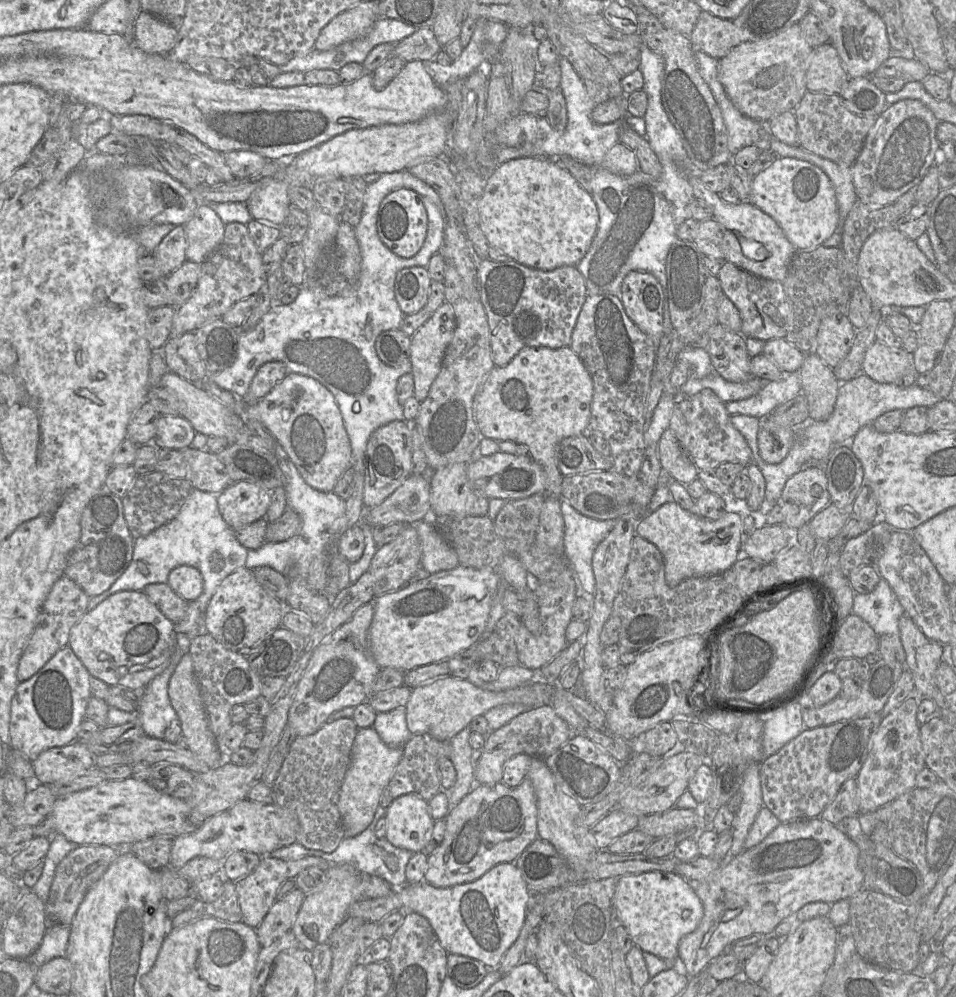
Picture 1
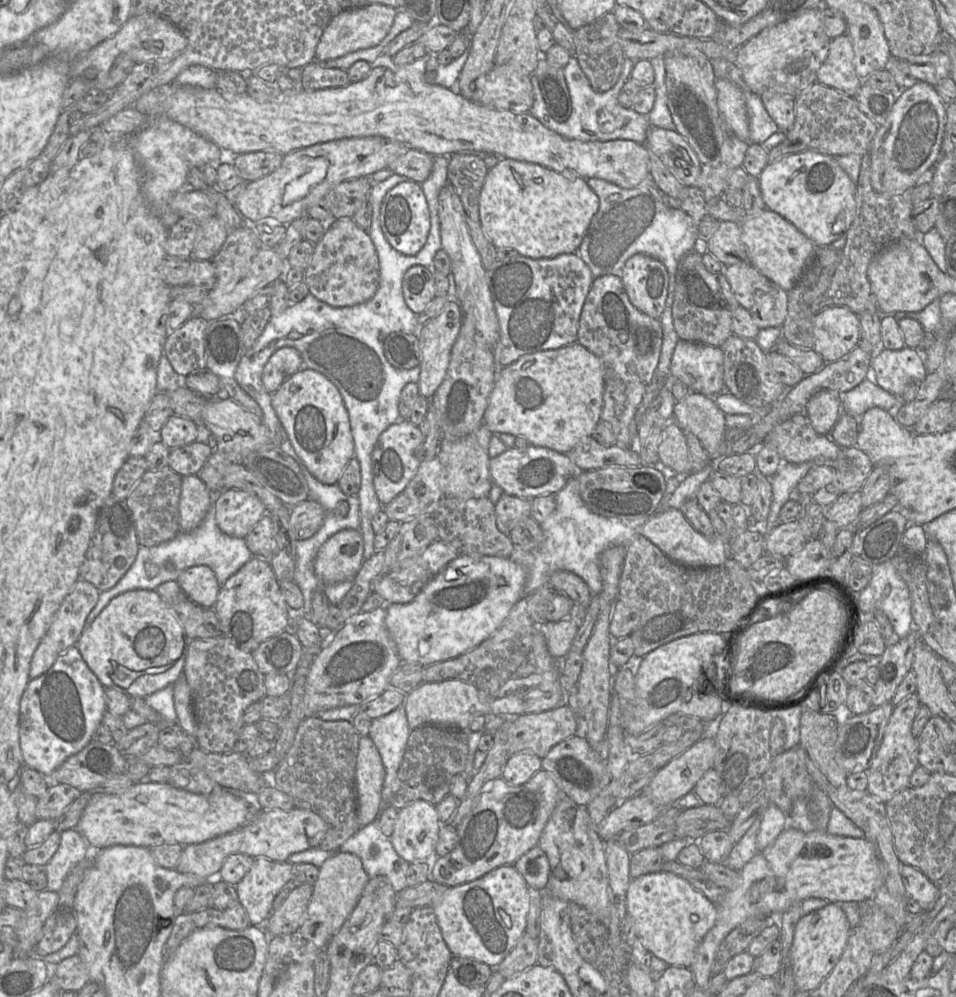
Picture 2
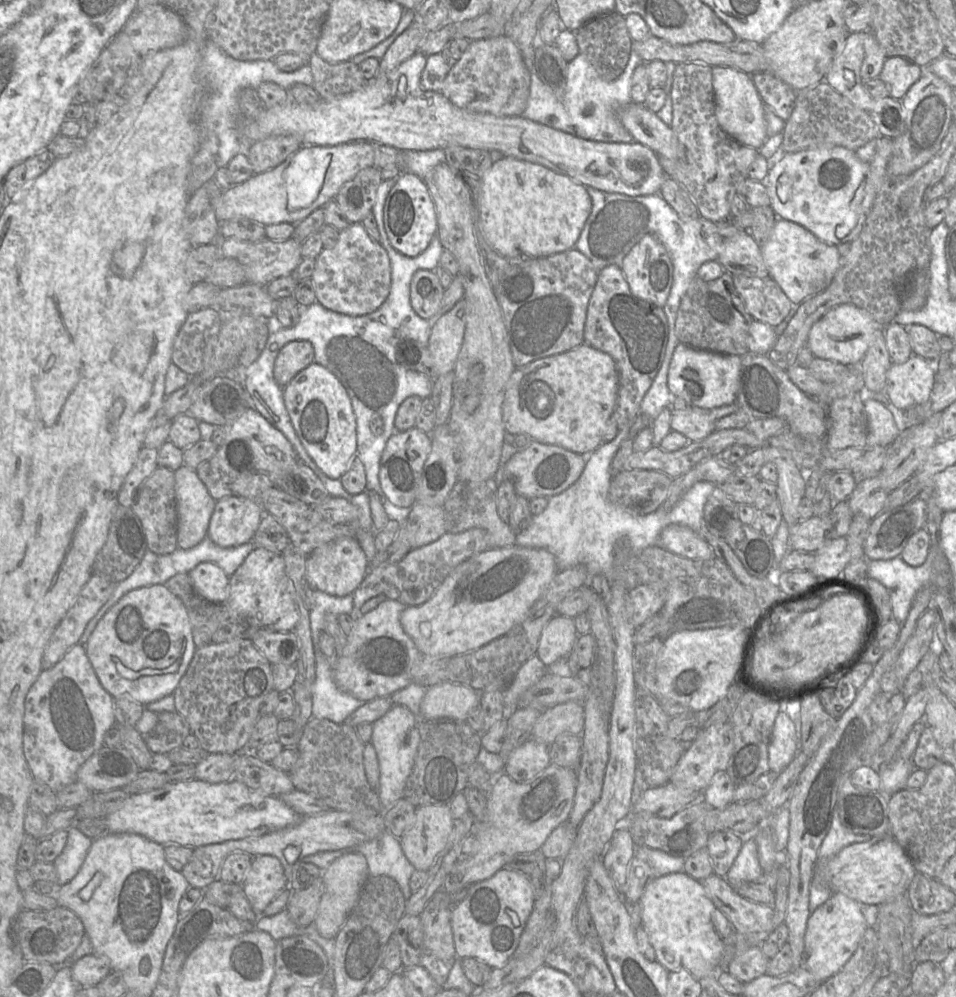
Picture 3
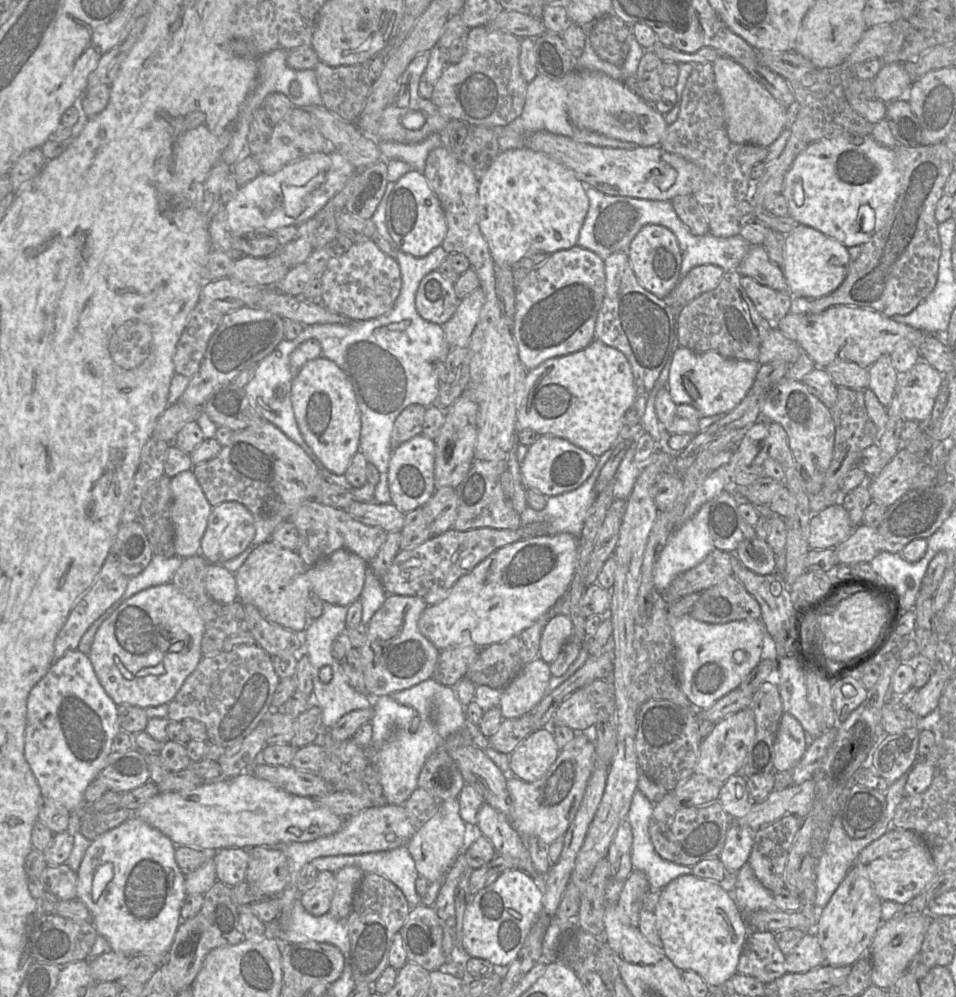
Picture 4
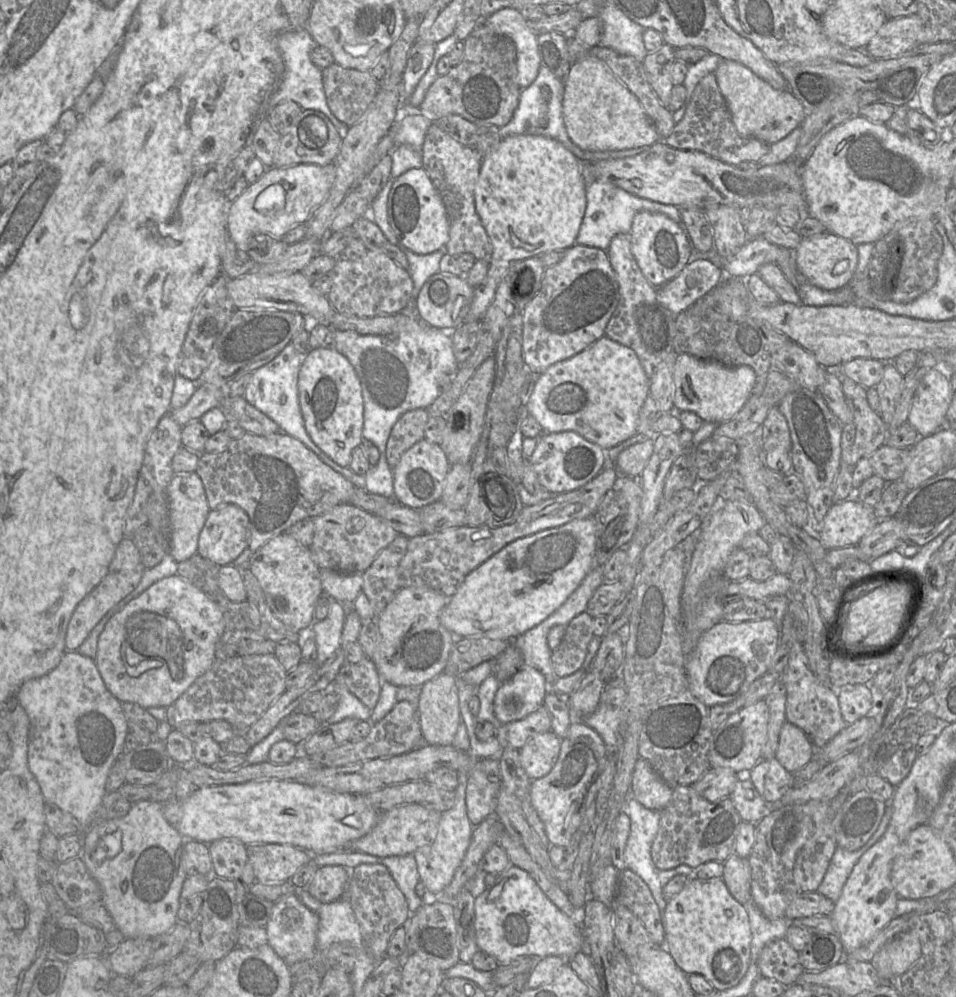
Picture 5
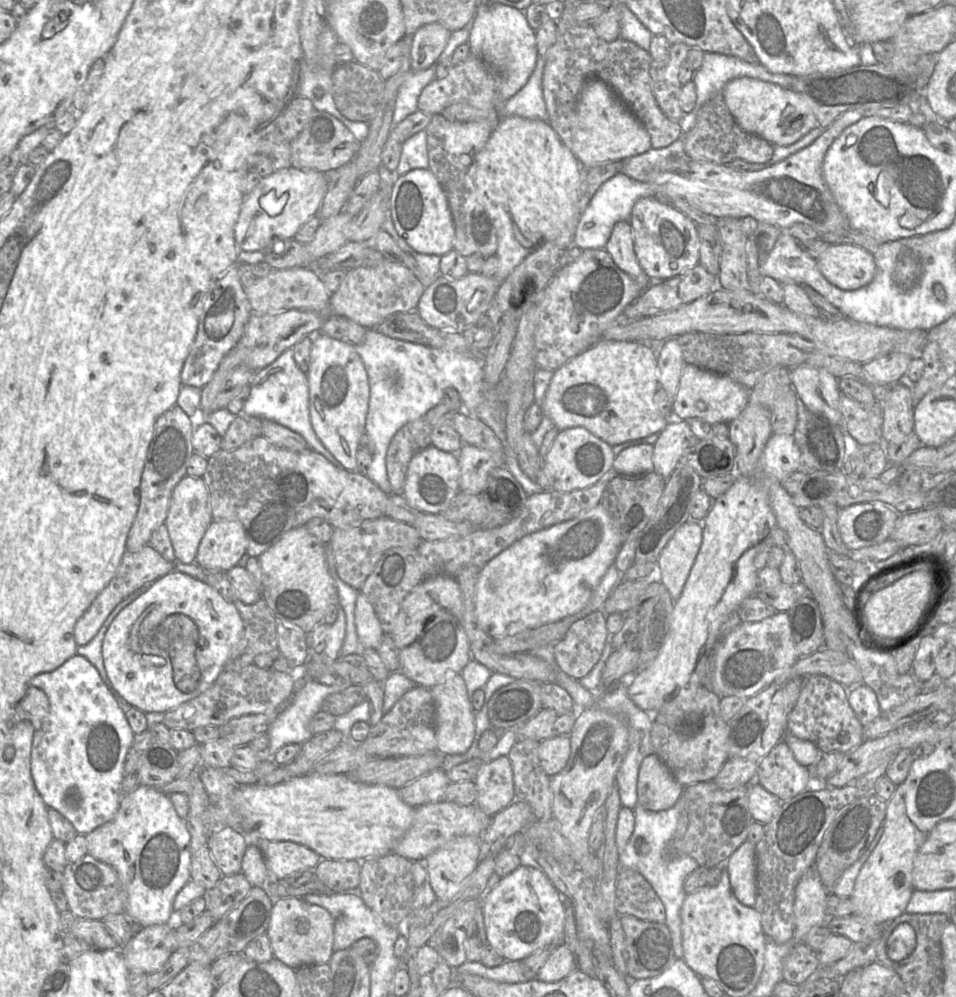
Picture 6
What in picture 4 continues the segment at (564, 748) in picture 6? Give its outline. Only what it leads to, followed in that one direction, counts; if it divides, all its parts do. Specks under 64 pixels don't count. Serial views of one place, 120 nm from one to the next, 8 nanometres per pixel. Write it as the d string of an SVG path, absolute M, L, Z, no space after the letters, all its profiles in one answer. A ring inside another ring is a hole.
M539 728L508 755L510 774L525 782L533 782L550 768L559 752L551 729Z

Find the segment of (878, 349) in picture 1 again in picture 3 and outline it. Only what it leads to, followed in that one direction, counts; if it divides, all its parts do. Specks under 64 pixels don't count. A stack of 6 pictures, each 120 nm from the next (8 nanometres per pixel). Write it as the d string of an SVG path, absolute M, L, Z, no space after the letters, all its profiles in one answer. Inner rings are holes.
M913 354L906 362L891 365L884 393L896 408L907 410L929 399L934 376L930 362Z

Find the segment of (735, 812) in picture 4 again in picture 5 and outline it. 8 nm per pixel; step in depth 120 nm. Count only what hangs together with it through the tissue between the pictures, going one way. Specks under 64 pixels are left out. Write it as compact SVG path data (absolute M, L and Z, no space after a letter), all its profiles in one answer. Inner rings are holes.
M749 770L738 772L738 781L730 798L742 821L759 822L768 812L775 810L776 805L769 805L761 797L750 780Z

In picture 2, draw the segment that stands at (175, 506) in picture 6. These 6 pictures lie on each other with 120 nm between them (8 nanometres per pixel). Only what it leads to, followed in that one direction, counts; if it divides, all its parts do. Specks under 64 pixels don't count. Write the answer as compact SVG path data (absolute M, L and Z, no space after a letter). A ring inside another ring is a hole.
M198 475L182 476L180 531L190 532L201 524L213 504L214 496Z

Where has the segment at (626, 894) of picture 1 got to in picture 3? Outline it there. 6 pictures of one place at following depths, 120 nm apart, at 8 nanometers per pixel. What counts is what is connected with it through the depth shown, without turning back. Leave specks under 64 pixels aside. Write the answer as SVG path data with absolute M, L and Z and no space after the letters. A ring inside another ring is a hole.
M684 871L655 877L646 887L639 904L641 905L641 926L654 948L656 961L669 972L687 971L696 979L702 980L711 972L720 970L726 939L734 929L732 923L708 897L700 881Z

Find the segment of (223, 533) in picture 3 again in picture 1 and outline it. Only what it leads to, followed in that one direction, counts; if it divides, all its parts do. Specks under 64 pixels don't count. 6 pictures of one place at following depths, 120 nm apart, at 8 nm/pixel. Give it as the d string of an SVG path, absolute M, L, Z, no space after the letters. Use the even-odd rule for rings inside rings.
M237 481L217 495L221 516L234 531L265 518L270 505L269 492L256 483Z

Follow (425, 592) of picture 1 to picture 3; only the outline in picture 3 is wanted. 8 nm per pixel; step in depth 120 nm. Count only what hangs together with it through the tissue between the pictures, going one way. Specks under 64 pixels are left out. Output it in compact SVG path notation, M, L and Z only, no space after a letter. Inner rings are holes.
M513 546L503 548L487 549L478 553L456 566L446 577L443 583L438 587L433 596L420 606L408 606L400 614L400 623L404 632L412 639L418 650L423 656L446 657L451 658L457 655L465 654L469 651L478 649L494 639L499 638L508 632L516 623L518 623L529 611L534 602L539 598L545 588L549 585L553 577L558 572L555 558L548 550L544 548Z

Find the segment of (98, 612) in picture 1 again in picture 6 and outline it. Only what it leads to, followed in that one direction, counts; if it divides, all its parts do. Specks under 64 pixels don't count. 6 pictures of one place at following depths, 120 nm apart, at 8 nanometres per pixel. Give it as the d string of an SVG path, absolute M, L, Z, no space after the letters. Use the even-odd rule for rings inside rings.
M173 570L157 579L147 591L125 607L109 626L103 640L102 654L106 673L116 691L133 707L144 713L166 713L181 704L196 698L209 689L224 671L226 661L233 648L240 641L244 630L243 620L234 604L226 601L213 587L190 575Z

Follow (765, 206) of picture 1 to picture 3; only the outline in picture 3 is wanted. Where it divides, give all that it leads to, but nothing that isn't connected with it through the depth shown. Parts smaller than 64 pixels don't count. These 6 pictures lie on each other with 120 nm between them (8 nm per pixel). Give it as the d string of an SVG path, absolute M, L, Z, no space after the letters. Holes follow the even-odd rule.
M840 146L784 154L760 183L766 187L770 207L779 219L801 225L817 239L832 246L851 243L858 237L875 198L869 163L860 161L855 151Z

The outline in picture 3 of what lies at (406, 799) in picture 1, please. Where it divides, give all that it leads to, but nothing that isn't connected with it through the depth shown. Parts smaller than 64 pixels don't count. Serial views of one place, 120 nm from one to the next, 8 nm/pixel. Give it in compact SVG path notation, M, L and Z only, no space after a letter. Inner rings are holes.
M449 805L416 808L413 825L399 838L406 858L416 870L429 870L446 846L453 825Z

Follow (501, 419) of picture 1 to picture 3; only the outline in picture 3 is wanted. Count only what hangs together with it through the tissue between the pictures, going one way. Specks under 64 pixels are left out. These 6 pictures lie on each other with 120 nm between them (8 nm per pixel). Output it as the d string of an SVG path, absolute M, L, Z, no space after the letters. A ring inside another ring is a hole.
M582 343L564 353L515 368L505 390L503 424L512 434L528 434L534 441L588 456L603 443L617 391L618 372L613 358Z

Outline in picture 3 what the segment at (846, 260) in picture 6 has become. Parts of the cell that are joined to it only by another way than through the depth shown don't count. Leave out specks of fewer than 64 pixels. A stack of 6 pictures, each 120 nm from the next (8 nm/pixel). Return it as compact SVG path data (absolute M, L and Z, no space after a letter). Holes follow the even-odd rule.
M783 219L775 222L768 241L760 247L760 250L769 277L780 286L794 305L799 305L807 298L825 290L830 285L839 266L840 254L836 246L825 244L801 225Z

